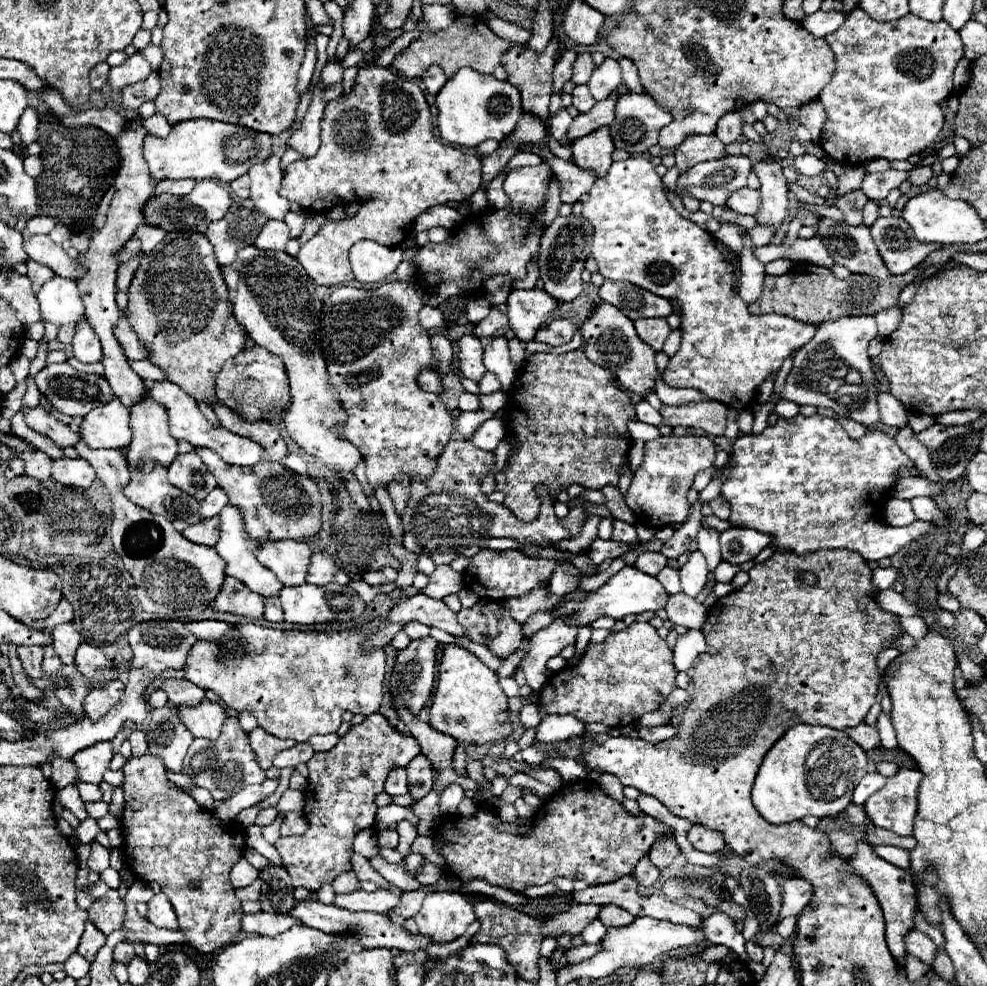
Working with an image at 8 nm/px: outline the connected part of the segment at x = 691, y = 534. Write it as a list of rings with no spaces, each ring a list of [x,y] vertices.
[[[698,499],[691,505],[691,515],[689,515],[689,519],[687,519],[683,525],[679,525],[679,527],[675,529],[675,535],[663,545],[661,553],[663,553],[667,559],[677,559],[677,557],[683,555],[685,551],[689,551],[691,541],[695,539],[701,528],[701,517],[703,517],[703,515],[701,515],[701,507],[702,503]]]

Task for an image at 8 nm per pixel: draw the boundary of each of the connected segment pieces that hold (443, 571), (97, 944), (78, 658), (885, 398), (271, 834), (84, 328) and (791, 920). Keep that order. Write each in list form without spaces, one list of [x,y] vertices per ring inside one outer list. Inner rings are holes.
[[[449,565],[437,567],[429,579],[431,579],[429,585],[421,593],[427,593],[429,597],[435,597],[435,599],[443,599],[451,593],[459,593],[465,587],[463,575],[454,571]]]
[[[87,921],[87,923],[85,923],[85,933],[83,933],[83,937],[81,937],[81,943],[79,943],[77,953],[83,955],[87,961],[91,961],[91,959],[95,959],[97,951],[105,945],[105,939],[107,939],[107,937],[105,937],[91,921]]]
[[[81,643],[79,649],[77,649],[77,655],[75,655],[75,665],[87,677],[87,675],[91,675],[91,671],[95,671],[99,667],[105,667],[107,659],[97,645]]]
[[[879,393],[877,395],[877,407],[881,413],[881,421],[891,427],[901,427],[907,423],[909,411],[891,395],[891,393]]]
[[[277,815],[277,819],[271,823],[271,825],[267,825],[267,827],[263,827],[263,837],[269,841],[269,843],[275,843],[277,839],[279,839],[279,829],[281,829],[281,821],[285,821],[285,815]]]
[[[83,317],[75,325],[75,335],[73,335],[73,357],[77,357],[83,363],[95,363],[101,361],[101,343],[95,331],[91,329],[89,321]]]
[[[790,916],[784,918],[776,926],[777,932],[783,937],[788,938],[793,935],[796,931],[797,917]]]

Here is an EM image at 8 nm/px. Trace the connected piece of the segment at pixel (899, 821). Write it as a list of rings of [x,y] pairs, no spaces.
[[[899,769],[897,775],[887,779],[887,785],[871,795],[865,803],[865,811],[869,819],[889,831],[895,831],[897,835],[913,835],[913,819],[917,815],[917,795],[919,795],[919,783],[923,779],[923,773],[917,769]]]

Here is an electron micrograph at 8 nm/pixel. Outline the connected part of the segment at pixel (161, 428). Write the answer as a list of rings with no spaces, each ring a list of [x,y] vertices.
[[[151,381],[147,383],[147,399],[139,405],[131,409],[131,431],[133,431],[133,439],[127,447],[127,465],[131,473],[151,473],[155,463],[169,467],[171,461],[177,455],[177,439],[169,433],[169,423],[167,423],[167,413],[163,411],[163,405],[155,403],[155,399],[149,397],[149,387]]]

